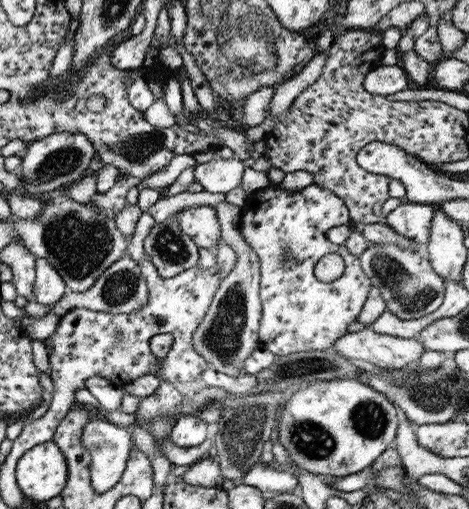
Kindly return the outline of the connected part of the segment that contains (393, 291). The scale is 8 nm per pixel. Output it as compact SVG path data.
M368 243L357 257L362 272L380 293L386 312L392 312L402 320L410 320L429 315L439 308L445 289L444 279L431 269L429 260L421 258L417 251L401 249L390 243Z

